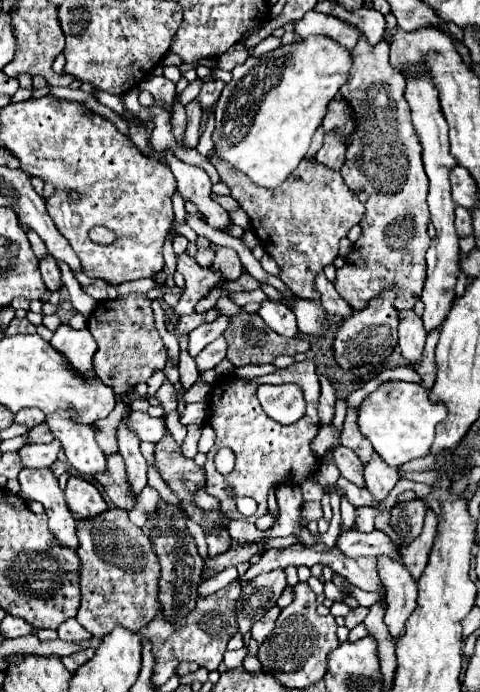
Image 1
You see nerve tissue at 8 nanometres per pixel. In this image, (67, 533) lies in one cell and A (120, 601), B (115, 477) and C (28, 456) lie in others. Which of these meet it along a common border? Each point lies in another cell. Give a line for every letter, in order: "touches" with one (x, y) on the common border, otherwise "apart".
A: touches (77, 536)
B: apart
C: touches (37, 466)

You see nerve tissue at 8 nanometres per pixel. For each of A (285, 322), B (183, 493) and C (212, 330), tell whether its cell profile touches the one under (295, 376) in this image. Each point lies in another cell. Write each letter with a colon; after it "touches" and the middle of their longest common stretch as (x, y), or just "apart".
A: apart
B: touches (205, 476)
C: apart

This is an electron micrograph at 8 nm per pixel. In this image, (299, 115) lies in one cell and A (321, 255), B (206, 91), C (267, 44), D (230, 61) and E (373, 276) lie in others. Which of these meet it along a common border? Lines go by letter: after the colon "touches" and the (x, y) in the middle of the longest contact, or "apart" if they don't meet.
A: touches (250, 177)
B: touches (219, 96)
C: touches (265, 53)
D: touches (239, 64)
E: touches (348, 73)

